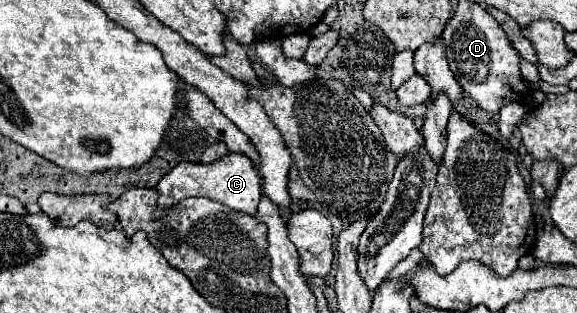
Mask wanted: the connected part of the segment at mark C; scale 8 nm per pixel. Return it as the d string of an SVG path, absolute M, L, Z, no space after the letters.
M230 153L224 159L208 163L208 165L184 161L176 165L172 171L168 171L154 189L158 191L156 207L162 207L162 209L172 207L186 197L208 197L222 205L228 205L234 211L244 211L248 215L254 215L262 197L260 175L254 169L252 161L240 153Z

